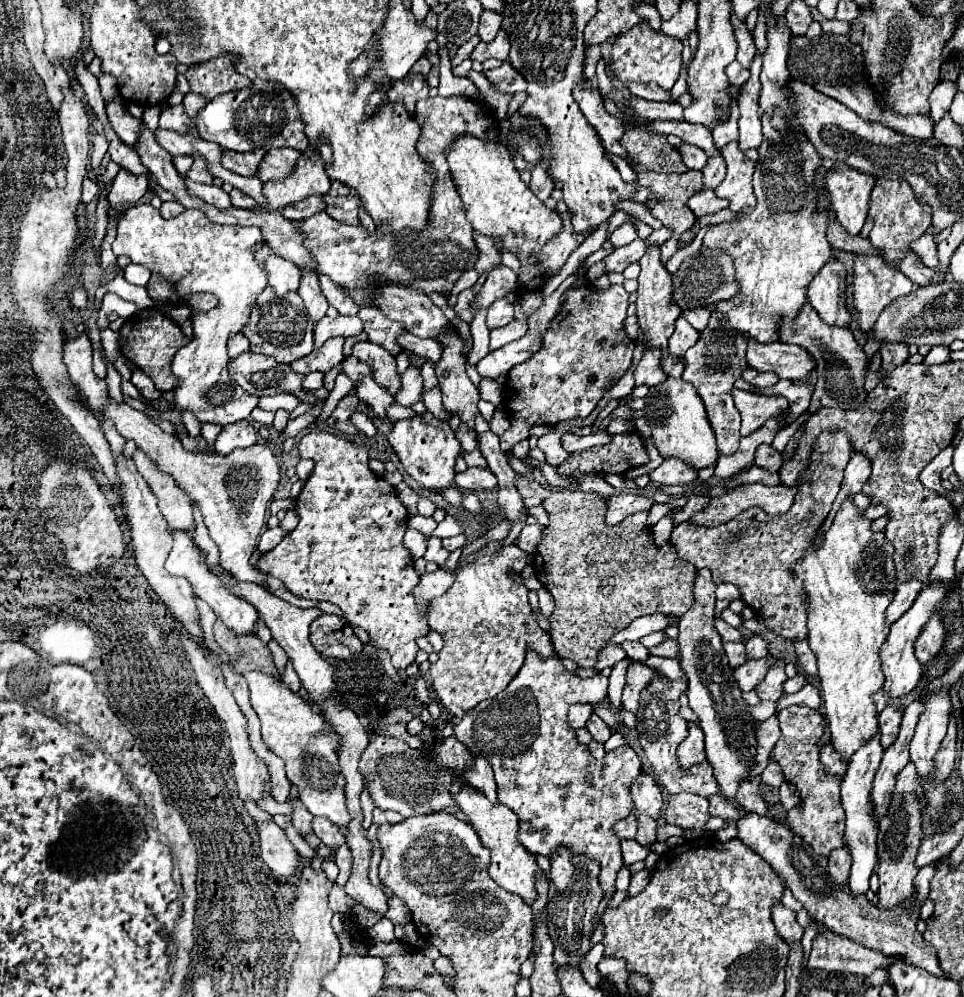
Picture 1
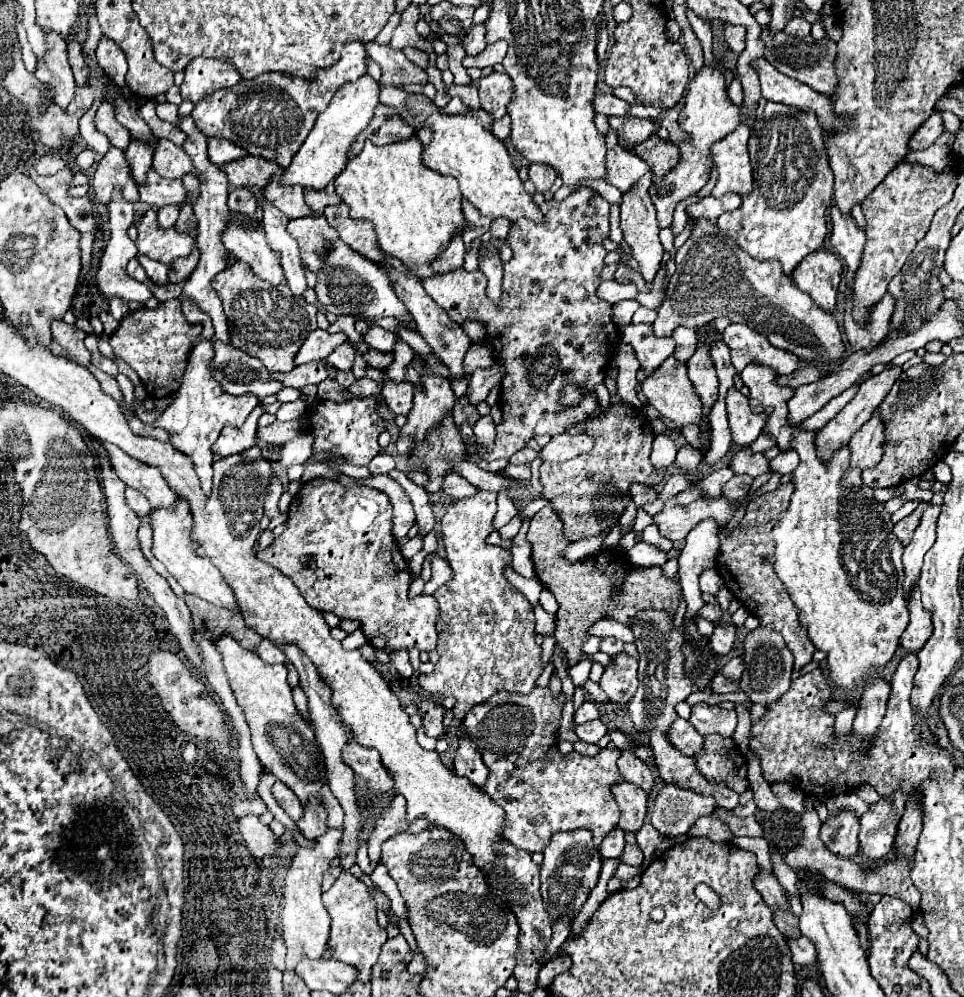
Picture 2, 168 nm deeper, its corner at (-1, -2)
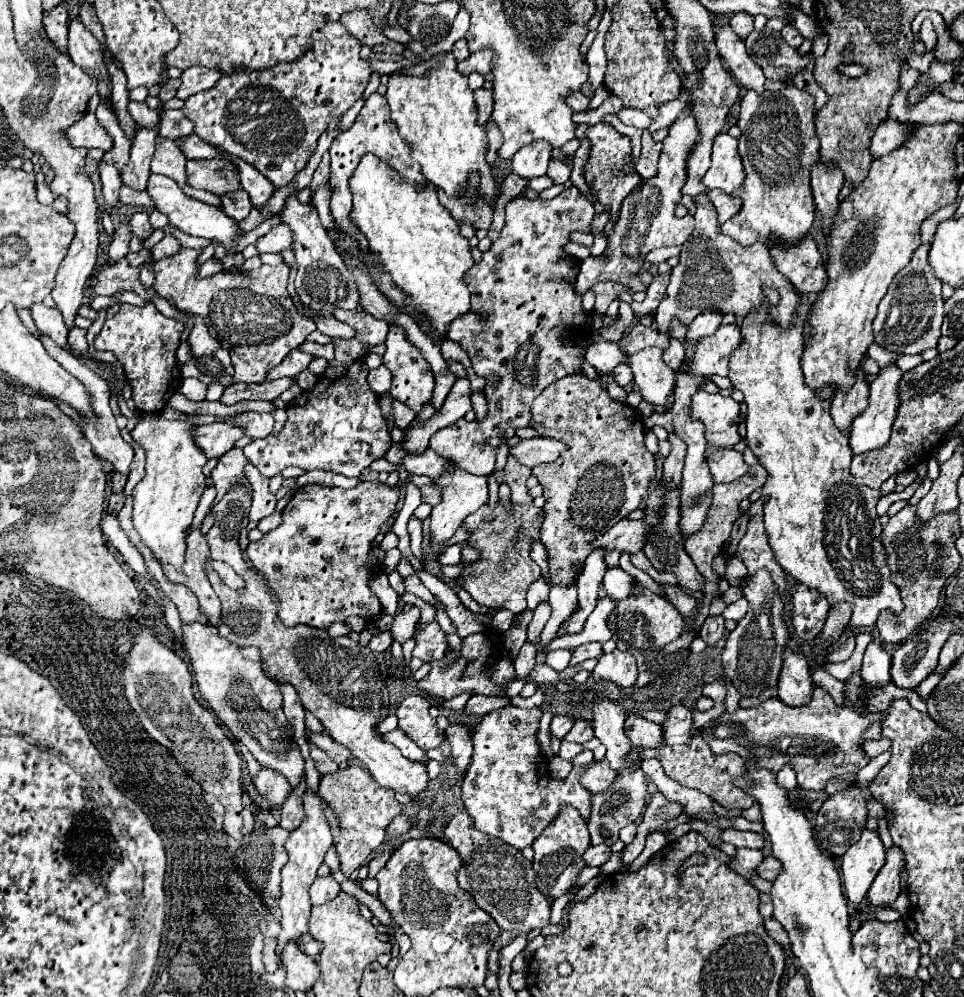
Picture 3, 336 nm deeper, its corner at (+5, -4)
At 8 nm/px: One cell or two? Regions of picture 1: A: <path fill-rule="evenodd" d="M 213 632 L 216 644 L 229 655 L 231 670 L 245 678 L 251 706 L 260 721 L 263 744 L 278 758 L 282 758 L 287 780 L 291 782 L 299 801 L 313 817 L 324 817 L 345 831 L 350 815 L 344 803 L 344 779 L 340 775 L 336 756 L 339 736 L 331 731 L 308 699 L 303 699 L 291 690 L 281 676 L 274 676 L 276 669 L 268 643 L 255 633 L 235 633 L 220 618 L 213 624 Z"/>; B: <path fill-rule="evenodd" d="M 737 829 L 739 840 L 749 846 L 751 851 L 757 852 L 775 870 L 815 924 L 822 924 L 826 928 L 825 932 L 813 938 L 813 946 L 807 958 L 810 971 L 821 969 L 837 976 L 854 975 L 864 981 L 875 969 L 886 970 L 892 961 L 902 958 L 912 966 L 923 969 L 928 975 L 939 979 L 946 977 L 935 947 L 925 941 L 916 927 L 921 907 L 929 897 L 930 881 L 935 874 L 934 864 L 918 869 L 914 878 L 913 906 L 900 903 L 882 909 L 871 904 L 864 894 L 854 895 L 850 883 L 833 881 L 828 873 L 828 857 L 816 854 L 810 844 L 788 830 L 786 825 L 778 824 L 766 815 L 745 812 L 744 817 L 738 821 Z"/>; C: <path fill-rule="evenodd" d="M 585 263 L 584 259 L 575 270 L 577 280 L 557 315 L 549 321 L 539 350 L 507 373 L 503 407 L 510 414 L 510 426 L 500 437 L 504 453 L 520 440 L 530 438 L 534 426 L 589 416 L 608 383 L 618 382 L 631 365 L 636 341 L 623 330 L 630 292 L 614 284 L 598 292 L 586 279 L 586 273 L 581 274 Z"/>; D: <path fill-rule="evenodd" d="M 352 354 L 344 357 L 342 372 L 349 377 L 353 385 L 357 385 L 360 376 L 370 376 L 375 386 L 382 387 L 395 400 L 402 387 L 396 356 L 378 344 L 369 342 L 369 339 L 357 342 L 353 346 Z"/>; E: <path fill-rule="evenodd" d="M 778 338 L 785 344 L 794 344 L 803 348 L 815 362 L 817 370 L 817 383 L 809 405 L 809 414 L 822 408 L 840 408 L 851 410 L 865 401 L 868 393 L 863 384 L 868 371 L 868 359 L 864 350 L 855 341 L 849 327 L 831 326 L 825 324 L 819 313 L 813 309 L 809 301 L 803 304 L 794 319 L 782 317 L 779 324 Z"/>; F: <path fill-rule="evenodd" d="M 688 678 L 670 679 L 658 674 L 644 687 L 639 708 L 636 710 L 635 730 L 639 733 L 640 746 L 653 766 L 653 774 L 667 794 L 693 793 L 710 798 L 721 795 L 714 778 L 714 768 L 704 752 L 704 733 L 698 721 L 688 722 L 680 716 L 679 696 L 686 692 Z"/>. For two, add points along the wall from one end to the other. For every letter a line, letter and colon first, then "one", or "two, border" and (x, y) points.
A: two, border (241, 674), (250, 669), (273, 674)
B: two, border (826, 930), (845, 935), (857, 943), (877, 949), (887, 955), (900, 957)
C: one
D: two, border (352, 356), (363, 361), (370, 368), (372, 376)
E: one
F: two, border (688, 723), (687, 734), (676, 747), (675, 753), (678, 762), (685, 768), (706, 759)

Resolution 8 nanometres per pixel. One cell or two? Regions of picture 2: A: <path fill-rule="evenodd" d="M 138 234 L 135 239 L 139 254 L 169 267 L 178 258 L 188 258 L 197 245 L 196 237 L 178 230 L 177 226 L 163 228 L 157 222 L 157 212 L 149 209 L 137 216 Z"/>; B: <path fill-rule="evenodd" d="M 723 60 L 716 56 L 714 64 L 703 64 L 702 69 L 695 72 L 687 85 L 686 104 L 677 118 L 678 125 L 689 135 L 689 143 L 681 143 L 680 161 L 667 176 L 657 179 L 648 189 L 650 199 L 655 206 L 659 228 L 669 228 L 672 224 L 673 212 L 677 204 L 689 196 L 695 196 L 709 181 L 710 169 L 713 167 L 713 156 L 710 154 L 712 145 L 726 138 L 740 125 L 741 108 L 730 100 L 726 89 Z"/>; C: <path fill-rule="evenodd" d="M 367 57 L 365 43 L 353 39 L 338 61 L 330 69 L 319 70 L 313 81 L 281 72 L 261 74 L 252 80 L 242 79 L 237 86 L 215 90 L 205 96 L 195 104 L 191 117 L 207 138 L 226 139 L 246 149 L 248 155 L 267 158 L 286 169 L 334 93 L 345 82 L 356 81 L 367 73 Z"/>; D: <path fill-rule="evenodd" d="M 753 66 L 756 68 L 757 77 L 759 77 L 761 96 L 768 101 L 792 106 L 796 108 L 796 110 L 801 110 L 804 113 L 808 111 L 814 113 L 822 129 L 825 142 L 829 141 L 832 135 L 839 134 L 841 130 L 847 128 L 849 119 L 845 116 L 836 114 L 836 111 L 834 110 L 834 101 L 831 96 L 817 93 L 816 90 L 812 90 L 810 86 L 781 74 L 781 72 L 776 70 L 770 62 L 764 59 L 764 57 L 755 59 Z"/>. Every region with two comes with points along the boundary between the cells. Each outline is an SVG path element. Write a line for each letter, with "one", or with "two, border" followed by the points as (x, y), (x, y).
A: one
B: one
C: one
D: one

